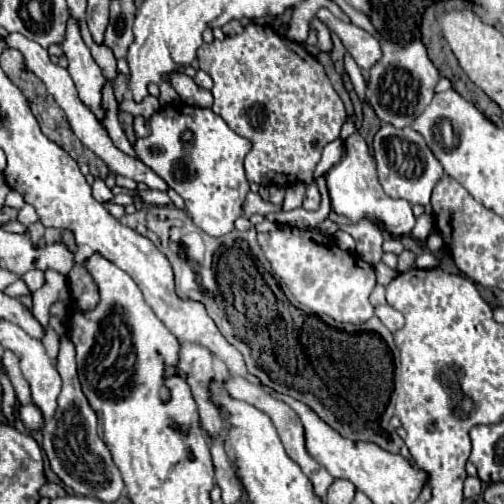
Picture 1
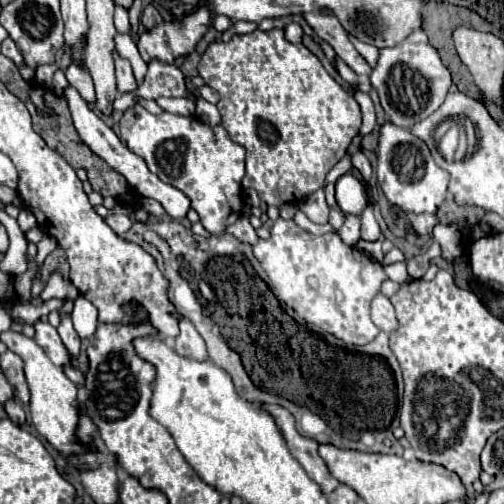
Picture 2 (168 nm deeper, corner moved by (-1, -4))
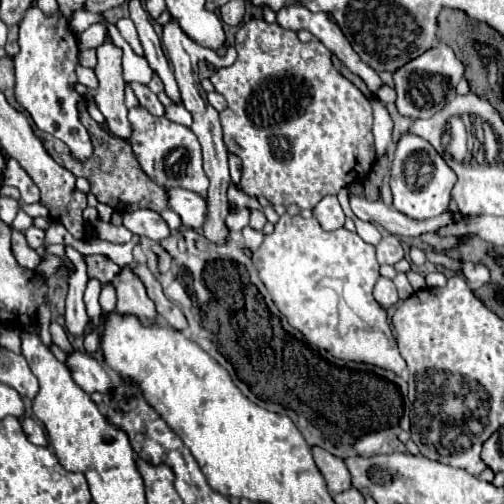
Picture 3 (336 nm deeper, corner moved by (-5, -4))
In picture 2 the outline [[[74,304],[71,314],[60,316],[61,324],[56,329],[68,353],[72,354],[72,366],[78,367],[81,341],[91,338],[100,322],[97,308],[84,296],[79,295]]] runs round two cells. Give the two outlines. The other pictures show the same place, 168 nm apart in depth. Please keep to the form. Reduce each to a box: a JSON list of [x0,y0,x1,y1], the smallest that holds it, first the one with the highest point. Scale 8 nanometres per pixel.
[[72,295,99,339],[57,313,82,367]]

